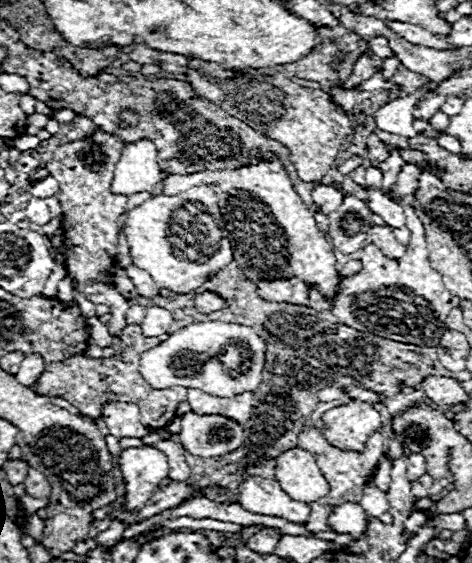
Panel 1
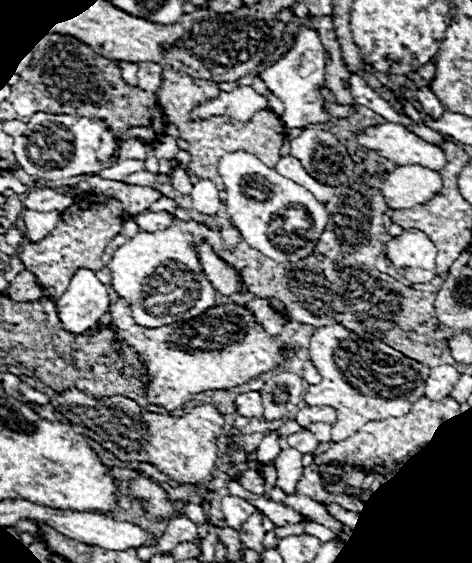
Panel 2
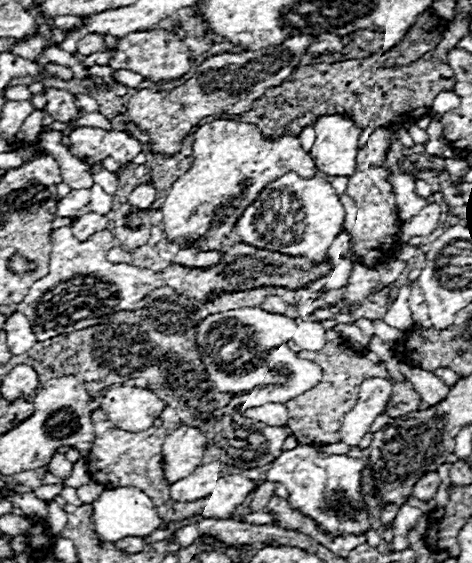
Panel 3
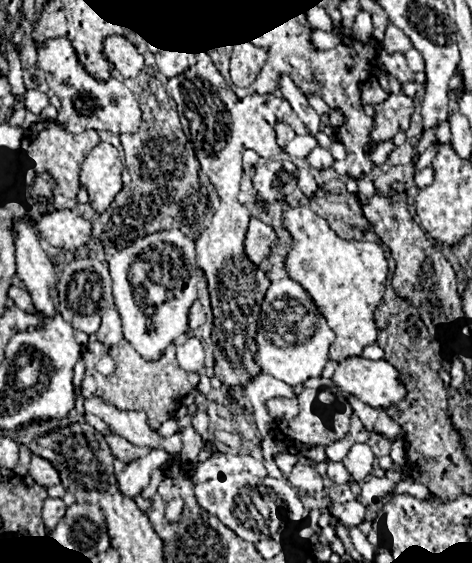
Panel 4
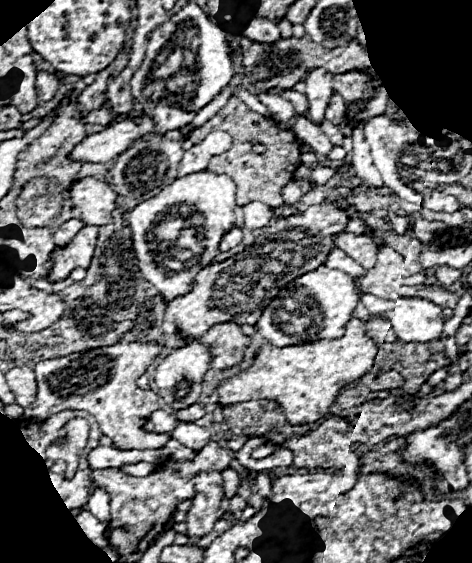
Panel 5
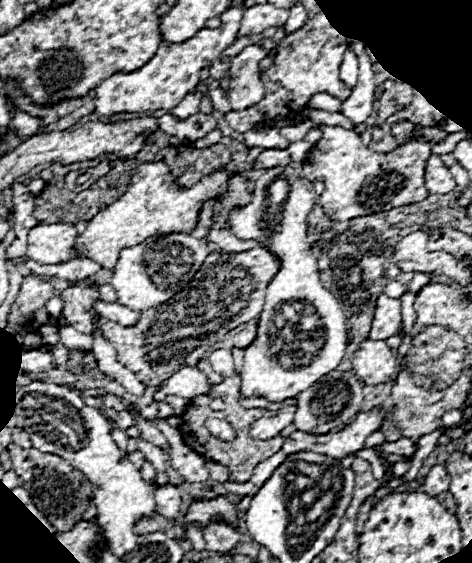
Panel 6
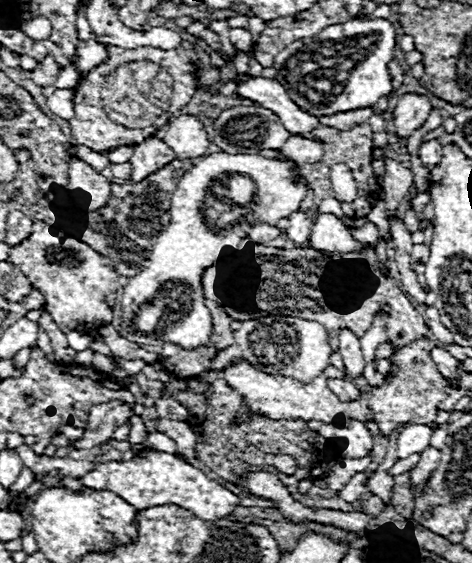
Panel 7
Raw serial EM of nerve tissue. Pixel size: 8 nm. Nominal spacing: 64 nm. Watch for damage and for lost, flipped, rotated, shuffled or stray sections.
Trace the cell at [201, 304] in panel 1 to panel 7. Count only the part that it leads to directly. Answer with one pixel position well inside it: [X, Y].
[261, 232]

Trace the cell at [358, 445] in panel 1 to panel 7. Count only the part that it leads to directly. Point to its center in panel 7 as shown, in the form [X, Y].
[153, 152]

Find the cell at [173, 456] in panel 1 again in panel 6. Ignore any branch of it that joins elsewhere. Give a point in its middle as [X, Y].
[406, 445]

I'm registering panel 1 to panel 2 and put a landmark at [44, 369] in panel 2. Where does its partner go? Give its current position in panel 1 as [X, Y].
[156, 87]

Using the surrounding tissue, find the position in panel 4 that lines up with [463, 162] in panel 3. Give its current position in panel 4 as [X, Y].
[362, 515]

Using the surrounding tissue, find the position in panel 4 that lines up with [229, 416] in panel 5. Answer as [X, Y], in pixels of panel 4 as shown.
[329, 202]

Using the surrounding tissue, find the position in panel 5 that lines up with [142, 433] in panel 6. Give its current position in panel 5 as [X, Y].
[336, 149]

